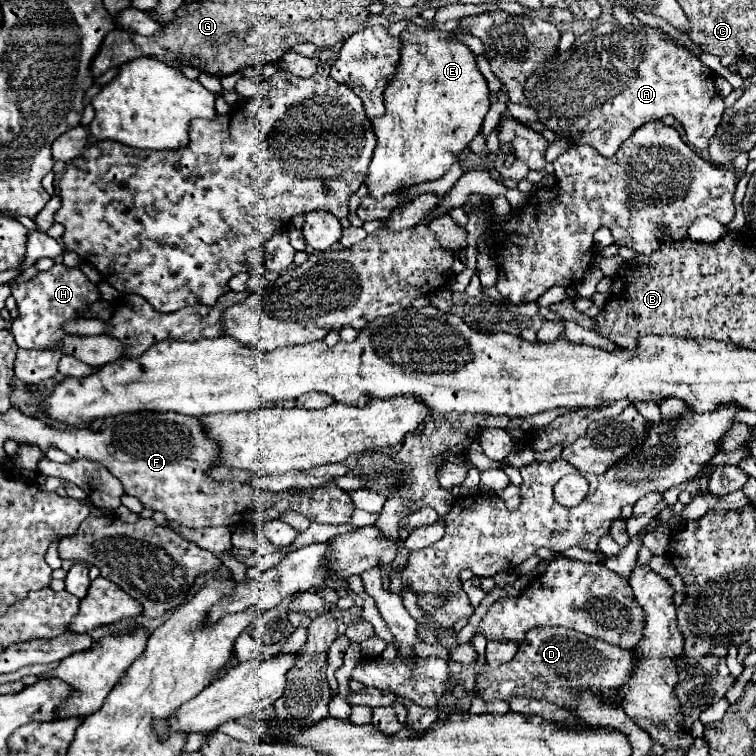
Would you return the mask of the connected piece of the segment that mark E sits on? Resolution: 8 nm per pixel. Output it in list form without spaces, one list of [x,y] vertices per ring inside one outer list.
[[[412,24],[406,32],[402,32],[402,42],[402,64],[396,70],[394,80],[390,80],[388,88],[384,90],[386,114],[372,120],[372,130],[378,144],[374,148],[364,184],[368,188],[368,196],[376,200],[414,184],[442,178],[458,160],[460,152],[464,152],[474,136],[478,136],[482,120],[490,108],[490,92],[484,76],[476,66],[474,54],[456,36],[436,28],[420,28]]]

